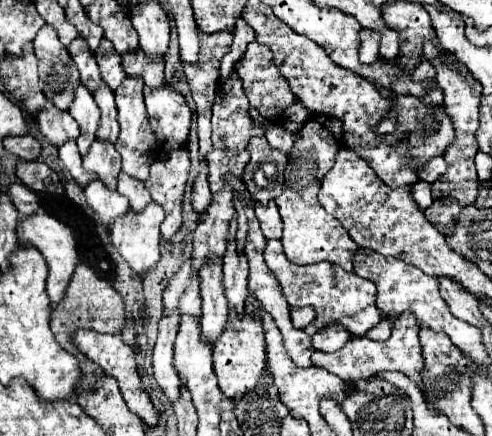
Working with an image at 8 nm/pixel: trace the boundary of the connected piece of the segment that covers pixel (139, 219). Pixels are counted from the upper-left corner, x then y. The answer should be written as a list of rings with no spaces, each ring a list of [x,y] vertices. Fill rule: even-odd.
[[[149,202],[145,210],[129,210],[111,226],[113,246],[137,274],[145,274],[159,260],[159,226],[163,216],[163,208],[157,202]]]

